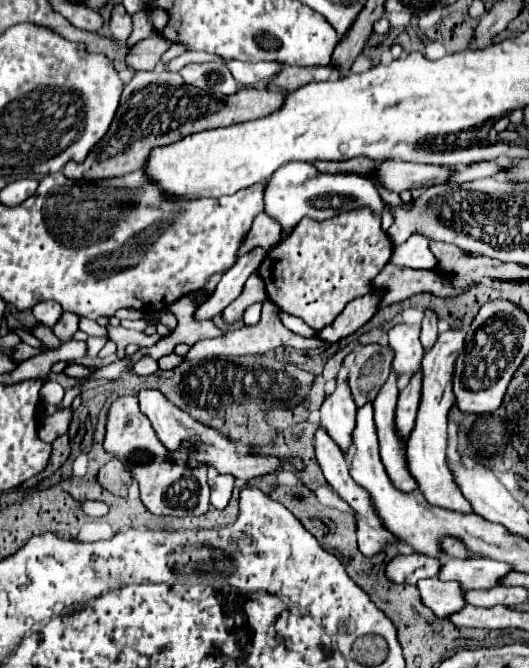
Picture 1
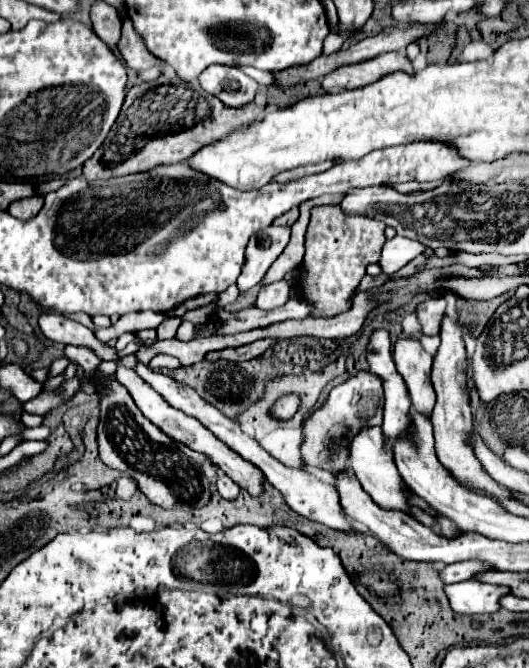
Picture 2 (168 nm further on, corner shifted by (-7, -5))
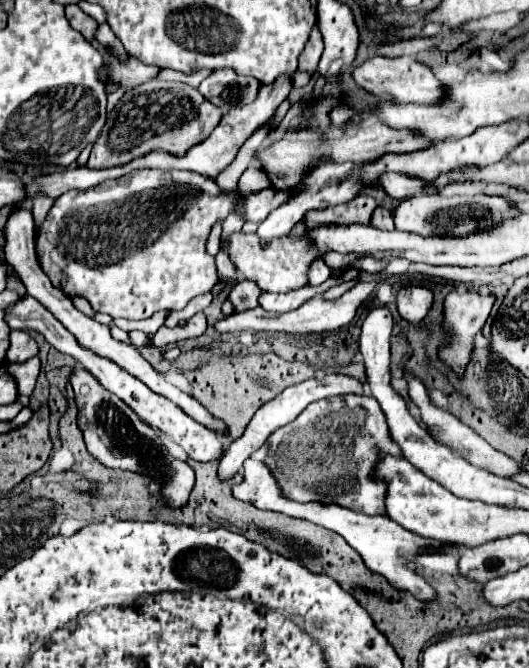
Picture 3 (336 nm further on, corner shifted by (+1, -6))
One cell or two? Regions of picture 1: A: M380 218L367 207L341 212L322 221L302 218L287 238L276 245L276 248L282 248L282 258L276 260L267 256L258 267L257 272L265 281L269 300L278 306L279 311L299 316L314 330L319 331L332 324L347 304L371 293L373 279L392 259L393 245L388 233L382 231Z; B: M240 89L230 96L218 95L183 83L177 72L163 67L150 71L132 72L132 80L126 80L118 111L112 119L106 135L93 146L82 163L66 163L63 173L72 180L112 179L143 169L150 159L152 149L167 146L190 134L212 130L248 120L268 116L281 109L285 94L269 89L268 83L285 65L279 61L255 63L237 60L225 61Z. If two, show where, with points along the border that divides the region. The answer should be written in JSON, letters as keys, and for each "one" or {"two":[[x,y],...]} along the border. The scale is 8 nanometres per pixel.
{"A":"one","B":{"two":[[267,86],[253,86],[240,87]]}}

